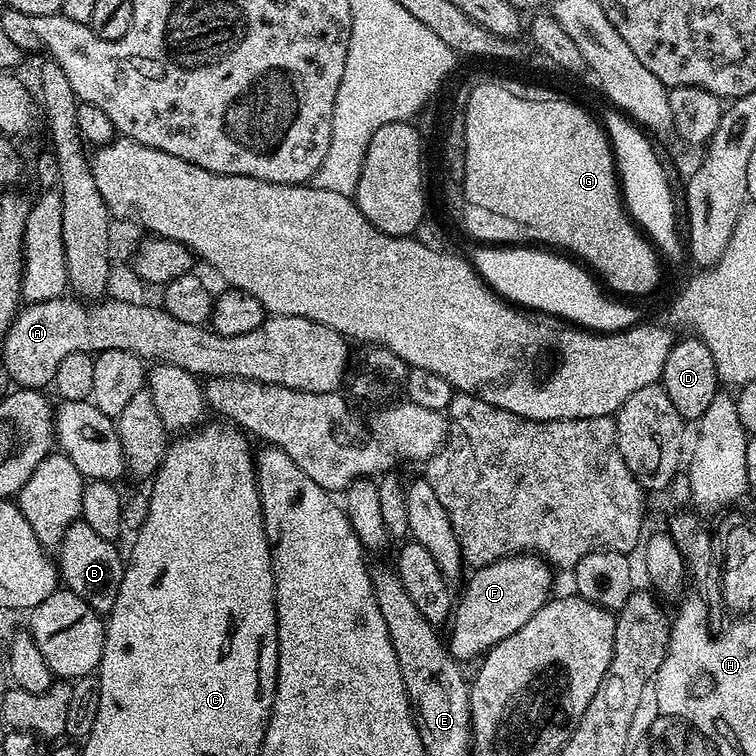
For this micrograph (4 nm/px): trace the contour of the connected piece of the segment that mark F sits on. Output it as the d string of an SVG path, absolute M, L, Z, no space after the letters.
M535 554L507 556L498 562L486 565L484 568L475 569L471 574L473 576L469 578L468 585L464 588L464 597L461 600L459 597L455 601L454 611L450 619L452 633L446 636L448 650L457 662L465 662L464 660L472 659L475 661L477 657L487 652L489 648L493 648L495 644L502 642L502 638L510 638L510 634L522 630L522 626L526 626L526 622L530 622L530 618L534 618L534 614L538 614L540 607L548 603L553 595L553 569L548 561L541 560Z

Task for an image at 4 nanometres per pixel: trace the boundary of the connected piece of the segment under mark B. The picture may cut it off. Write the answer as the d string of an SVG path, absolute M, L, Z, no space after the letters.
M79 520L67 528L56 552L56 562L63 585L101 614L112 611L124 577L124 558L116 547L118 546L113 541L99 537L90 526Z

